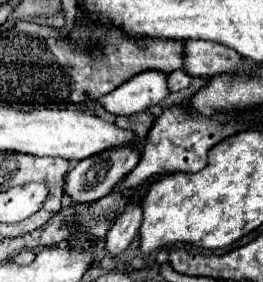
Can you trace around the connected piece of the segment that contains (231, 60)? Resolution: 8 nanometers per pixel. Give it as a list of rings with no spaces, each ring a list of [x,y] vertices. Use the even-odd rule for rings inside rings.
[[[187,40],[183,52],[185,72],[201,78],[211,78],[213,74],[235,70],[239,60],[239,52],[211,40]]]

